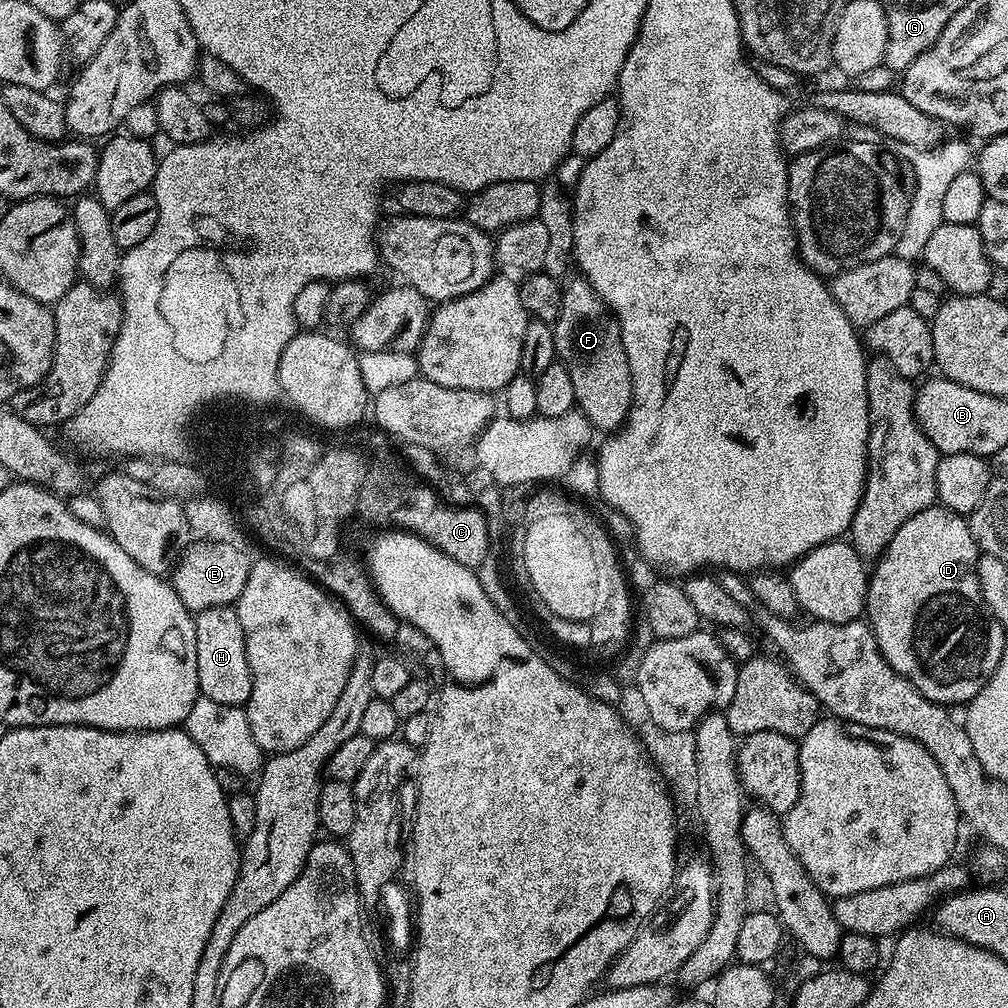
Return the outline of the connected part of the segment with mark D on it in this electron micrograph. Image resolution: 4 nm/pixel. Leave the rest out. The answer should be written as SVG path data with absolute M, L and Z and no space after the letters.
M933 506L914 514L914 518L906 521L902 530L898 530L898 534L894 534L894 538L890 538L886 550L875 561L876 569L873 567L870 572L866 620L872 629L874 638L890 667L907 678L927 700L932 700L936 704L945 706L953 706L952 704L967 705L968 701L973 700L978 694L978 690L982 690L982 686L986 686L986 682L992 677L998 662L1002 658L1002 650L1006 647L1006 640L1004 640L1006 629L996 621L994 614L988 609L982 598L982 590L978 582L978 570L976 569L981 555L980 549L976 546L976 540L972 536L969 521L961 513L951 512L950 509L943 506Z

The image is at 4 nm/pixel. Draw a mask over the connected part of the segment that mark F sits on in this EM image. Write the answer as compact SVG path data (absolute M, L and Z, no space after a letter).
M583 278L572 280L563 285L562 306L555 324L552 325L554 334L554 346L559 363L570 374L570 382L574 382L574 398L579 411L592 423L593 429L601 433L611 434L623 425L632 408L632 379L630 378L630 366L626 358L626 352L620 341L620 326L616 323L616 317L612 315L609 307L601 296L597 296L592 285Z

